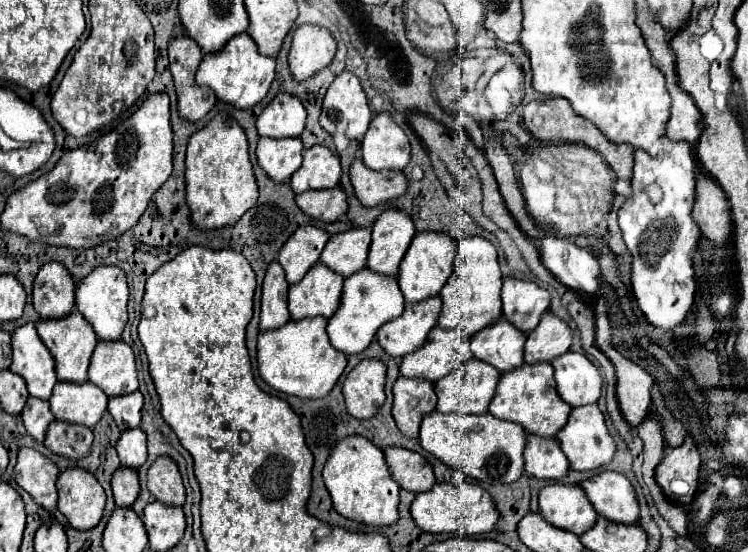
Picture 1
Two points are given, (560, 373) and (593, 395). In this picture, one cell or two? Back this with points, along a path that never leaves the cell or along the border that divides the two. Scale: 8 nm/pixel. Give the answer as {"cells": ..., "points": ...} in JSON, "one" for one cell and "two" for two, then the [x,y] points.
{"cells":"one","points":[[585,373]]}

